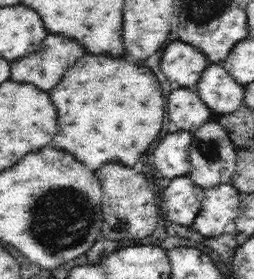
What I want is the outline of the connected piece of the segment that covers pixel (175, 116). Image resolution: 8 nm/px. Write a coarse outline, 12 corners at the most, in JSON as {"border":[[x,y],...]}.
{"border":[[196,86],[168,96],[170,120],[196,132],[212,110],[200,100]]}

